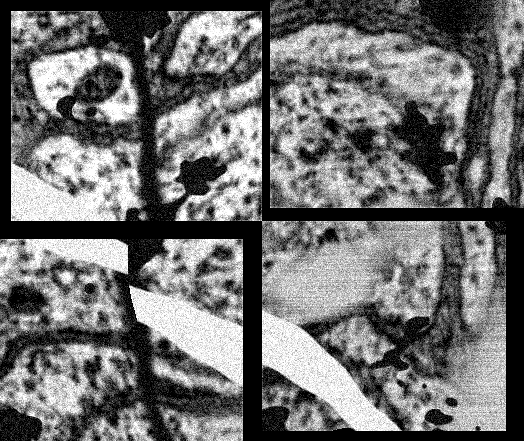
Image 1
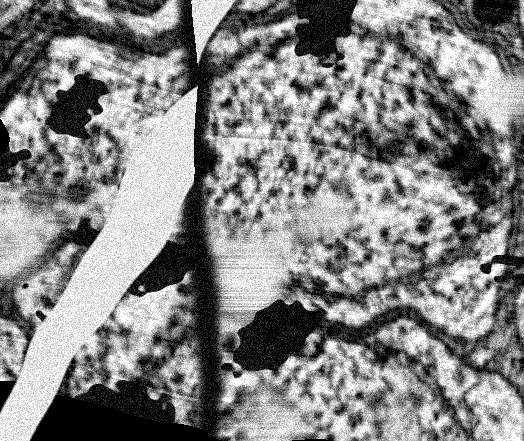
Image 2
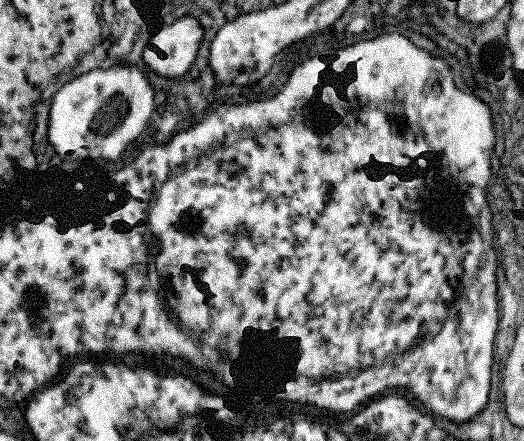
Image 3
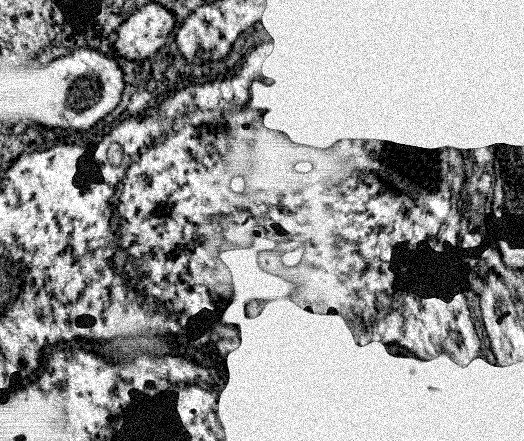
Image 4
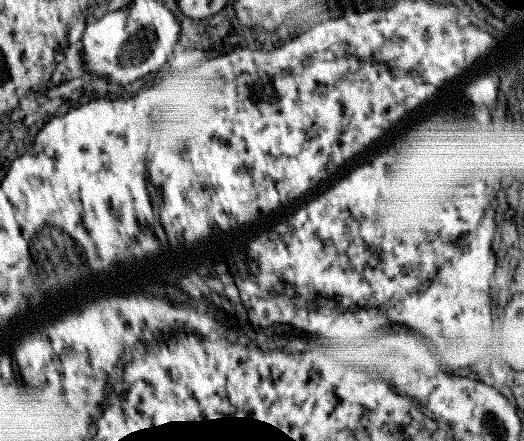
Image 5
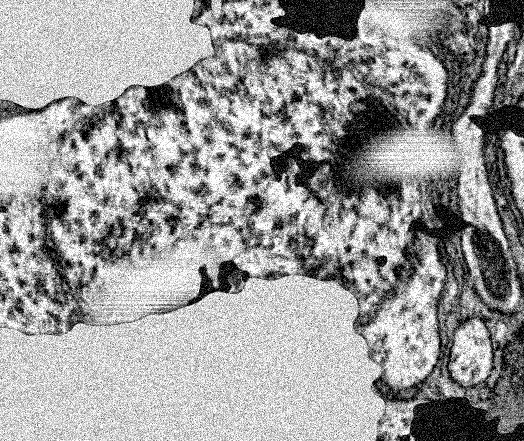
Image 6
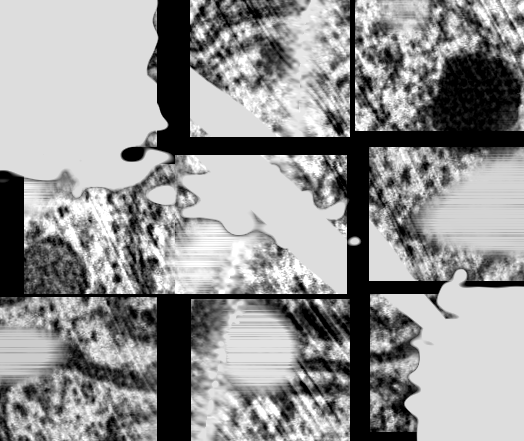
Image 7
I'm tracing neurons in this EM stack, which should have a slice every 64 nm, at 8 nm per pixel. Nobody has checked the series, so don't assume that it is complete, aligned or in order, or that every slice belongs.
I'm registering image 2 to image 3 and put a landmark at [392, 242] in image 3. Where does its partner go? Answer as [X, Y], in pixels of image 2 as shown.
[394, 179]

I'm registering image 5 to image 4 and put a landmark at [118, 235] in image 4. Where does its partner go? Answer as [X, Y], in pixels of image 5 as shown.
[169, 229]

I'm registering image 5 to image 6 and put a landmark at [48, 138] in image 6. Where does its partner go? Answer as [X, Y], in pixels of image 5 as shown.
[144, 117]

